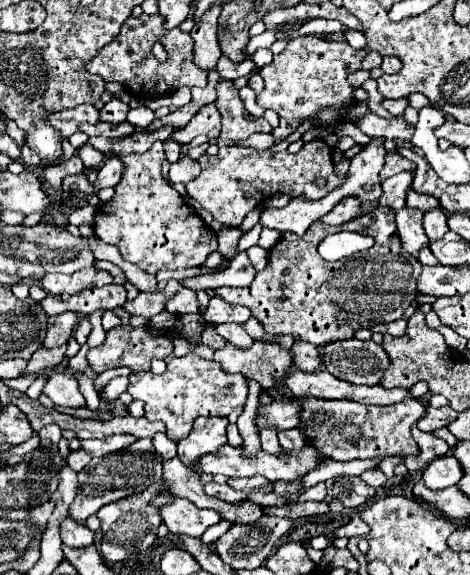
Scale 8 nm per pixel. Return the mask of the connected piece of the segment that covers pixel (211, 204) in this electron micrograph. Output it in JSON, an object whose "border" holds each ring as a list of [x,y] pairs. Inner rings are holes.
{"border":[[[322,137],[304,143],[304,147],[296,155],[288,151],[252,151],[250,147],[232,145],[220,147],[218,155],[214,157],[200,157],[198,163],[202,167],[202,173],[190,183],[186,183],[188,197],[196,199],[202,205],[202,209],[210,211],[218,223],[234,227],[238,227],[244,221],[248,211],[252,211],[256,205],[264,203],[276,193],[288,193],[290,197],[304,195],[308,199],[320,199],[346,180],[346,175],[334,175],[332,147],[328,147]],[[316,179],[324,179],[326,185],[318,187],[314,183]]]}

